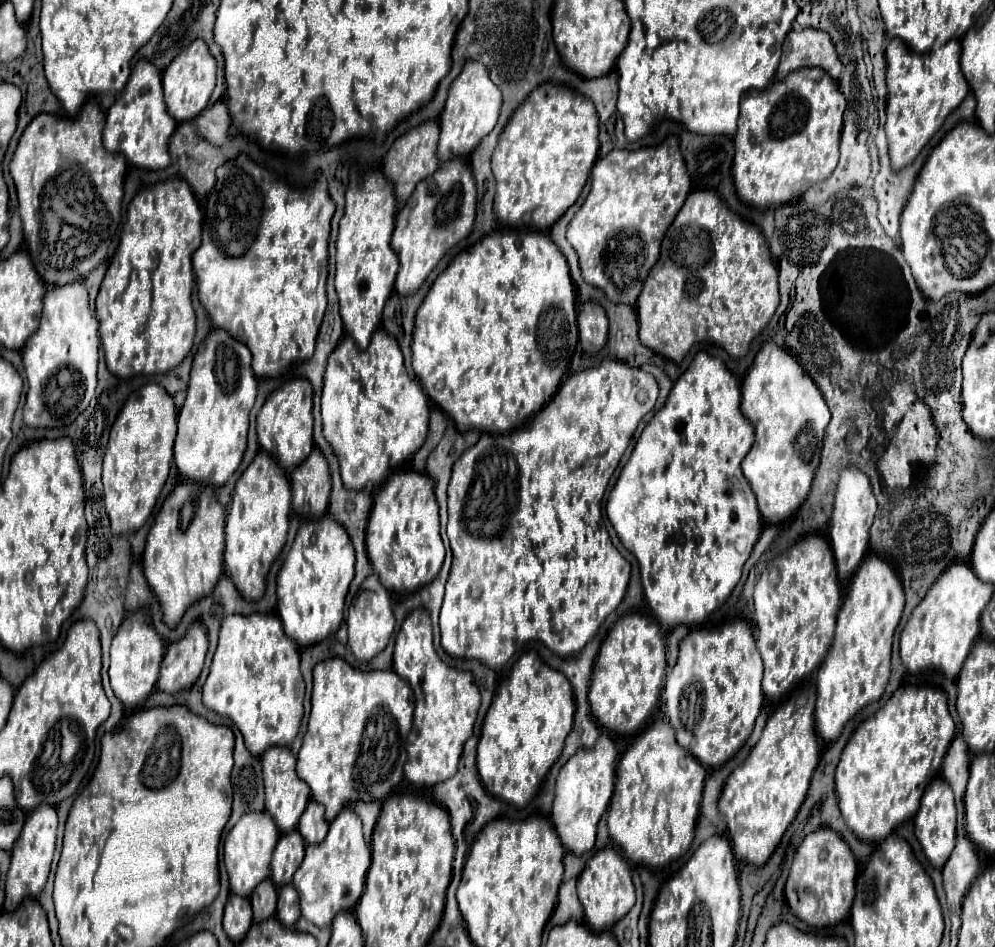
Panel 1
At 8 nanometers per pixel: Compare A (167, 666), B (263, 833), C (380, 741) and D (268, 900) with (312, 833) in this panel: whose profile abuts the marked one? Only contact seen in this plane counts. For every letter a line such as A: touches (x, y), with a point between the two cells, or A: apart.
A: apart
B: apart
C: touches (323, 810)
D: apart

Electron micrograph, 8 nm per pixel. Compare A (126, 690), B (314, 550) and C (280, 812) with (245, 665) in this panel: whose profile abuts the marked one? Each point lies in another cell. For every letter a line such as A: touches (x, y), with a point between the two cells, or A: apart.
A: apart
B: touches (284, 630)
C: touches (273, 746)

